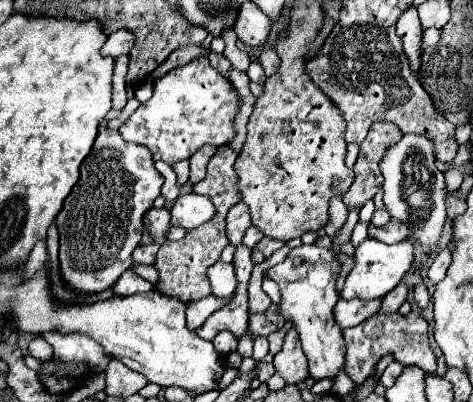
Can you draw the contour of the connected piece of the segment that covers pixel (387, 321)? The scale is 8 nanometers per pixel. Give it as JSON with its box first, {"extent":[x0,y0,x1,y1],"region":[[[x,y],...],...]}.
{"extent":[342,310,436,384],"region":[[[412,310],[408,316],[402,316],[400,312],[374,314],[372,318],[364,320],[356,328],[342,330],[342,336],[348,346],[344,370],[356,384],[366,382],[374,374],[380,358],[384,358],[388,354],[392,354],[394,360],[400,362],[402,366],[418,366],[426,374],[436,372],[436,354],[432,352],[430,342],[428,342],[428,322],[416,310]]]}

